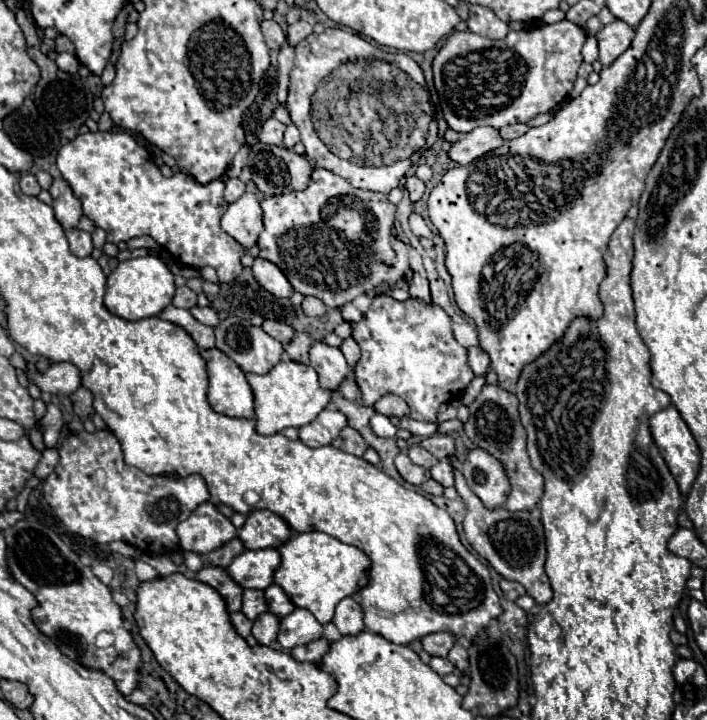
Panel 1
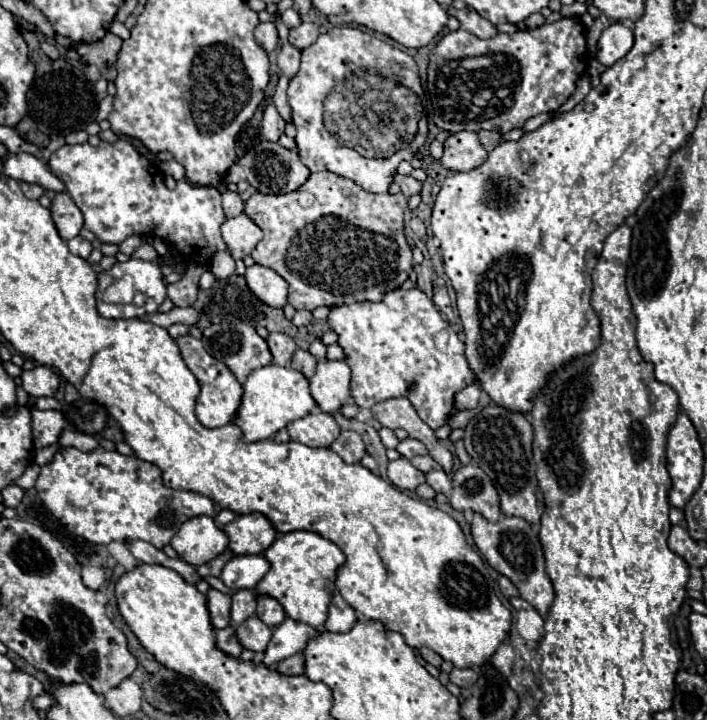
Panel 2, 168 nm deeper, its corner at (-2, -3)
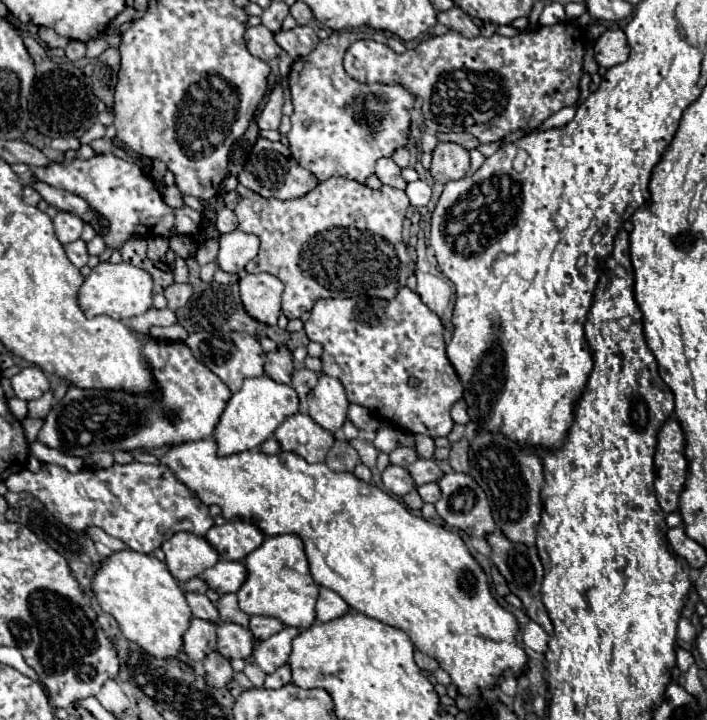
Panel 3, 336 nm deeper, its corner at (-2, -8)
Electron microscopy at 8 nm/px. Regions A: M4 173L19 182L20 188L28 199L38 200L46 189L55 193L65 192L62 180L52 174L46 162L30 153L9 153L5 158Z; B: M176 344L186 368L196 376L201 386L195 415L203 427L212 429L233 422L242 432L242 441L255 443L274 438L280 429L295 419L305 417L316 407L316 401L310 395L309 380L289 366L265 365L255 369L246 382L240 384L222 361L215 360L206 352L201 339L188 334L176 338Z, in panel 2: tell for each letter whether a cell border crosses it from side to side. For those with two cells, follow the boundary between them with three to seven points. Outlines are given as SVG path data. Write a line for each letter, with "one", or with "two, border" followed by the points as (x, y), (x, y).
A: two, border (19, 182), (25, 181), (39, 184), (45, 189)
B: two, border (242, 384), (242, 394), (234, 411), (233, 421)

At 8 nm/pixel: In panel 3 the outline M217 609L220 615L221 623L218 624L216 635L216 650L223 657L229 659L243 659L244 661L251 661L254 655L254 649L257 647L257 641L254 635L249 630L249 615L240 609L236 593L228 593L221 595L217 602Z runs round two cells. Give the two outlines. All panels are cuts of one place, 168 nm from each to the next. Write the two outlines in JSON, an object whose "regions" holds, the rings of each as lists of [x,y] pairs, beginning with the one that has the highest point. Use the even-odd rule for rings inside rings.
{"regions":[[[[236,593],[221,595],[216,605],[221,622],[239,624],[239,626],[249,628],[249,615],[240,609]]],[[[221,622],[218,624],[216,635],[216,650],[229,659],[251,661],[257,641],[249,628],[239,624]]]]}

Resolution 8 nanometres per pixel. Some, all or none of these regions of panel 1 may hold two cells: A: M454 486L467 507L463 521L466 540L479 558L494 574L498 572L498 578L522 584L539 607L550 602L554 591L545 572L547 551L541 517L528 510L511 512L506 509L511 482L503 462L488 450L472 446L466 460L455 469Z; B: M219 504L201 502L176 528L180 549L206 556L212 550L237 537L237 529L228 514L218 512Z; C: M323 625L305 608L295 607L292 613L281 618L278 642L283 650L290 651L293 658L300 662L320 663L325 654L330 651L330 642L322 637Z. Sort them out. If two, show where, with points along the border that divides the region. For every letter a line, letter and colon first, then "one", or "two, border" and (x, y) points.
A: two, border (459, 467), (467, 487), (487, 507), (504, 507)
B: one
C: two, border (321, 637), (296, 645), (290, 651)

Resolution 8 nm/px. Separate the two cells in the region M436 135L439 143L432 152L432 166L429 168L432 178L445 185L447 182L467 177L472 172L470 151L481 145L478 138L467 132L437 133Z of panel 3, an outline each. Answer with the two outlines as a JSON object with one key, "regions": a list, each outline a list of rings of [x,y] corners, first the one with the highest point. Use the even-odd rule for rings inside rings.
{"regions":[[[[467,132],[437,133],[436,135],[439,142],[456,142],[460,146],[464,146],[468,151],[477,149],[481,145],[478,138]]],[[[439,142],[432,152],[429,171],[434,180],[445,185],[472,172],[470,151],[456,142]]]]}

